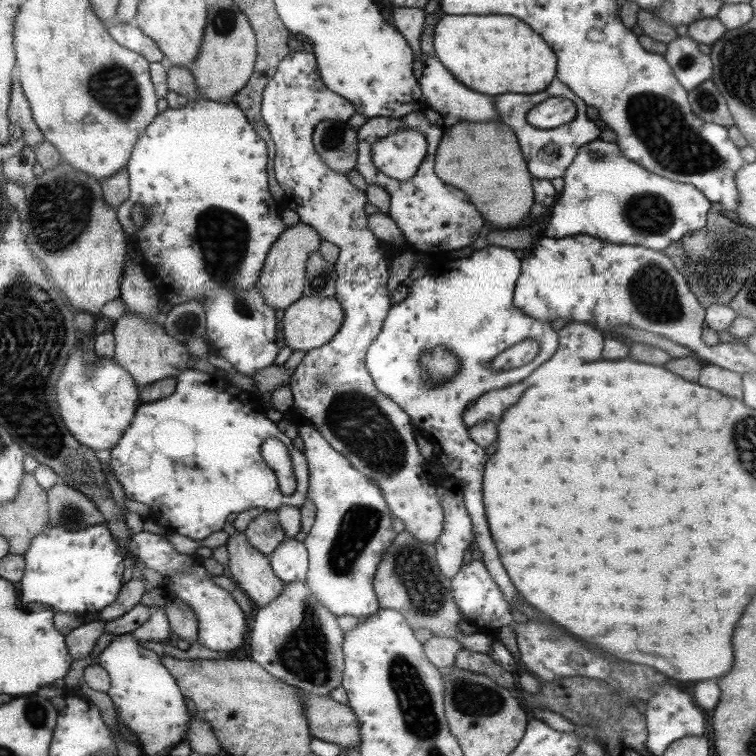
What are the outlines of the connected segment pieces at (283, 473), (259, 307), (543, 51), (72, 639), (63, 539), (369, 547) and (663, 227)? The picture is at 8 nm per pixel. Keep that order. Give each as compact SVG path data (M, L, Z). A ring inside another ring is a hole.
M274 437L263 442L263 458L279 478L280 488L290 496L294 495L296 490L297 473L300 470L294 470L292 459L290 459L287 452L288 449L286 449L284 443Z
M189 98L186 106L166 109L144 131L136 143L125 171L129 175L129 196L117 207L120 224L130 238L136 237L146 259L146 272L160 296L160 310L170 304L198 299L206 313L206 340L212 353L226 358L244 376L272 366L280 348L276 346L276 314L259 292L260 274L272 246L284 232L276 202L268 192L267 144L258 136L243 109L232 101ZM142 205L149 212L147 224L138 229L131 220L132 209Z
M445 15L434 26L433 50L458 80L488 96L506 92L536 94L546 90L556 76L552 48L514 16Z
M100 618L72 629L66 637L70 656L76 661L89 656L96 646L98 638L103 635L104 627L106 627L106 620Z
M106 524L82 527L80 531L63 529L47 525L43 534L32 539L28 552L23 554L26 562L24 577L18 582L21 599L24 604L47 604L56 612L72 612L86 615L89 612L99 612L110 606L119 596L124 574L124 550L112 536L111 529Z
M298 425L298 436L304 442L310 468L310 487L307 499L316 505L317 515L310 532L304 538L304 546L309 554L309 566L305 580L311 586L312 593L319 597L324 608L330 609L336 616L356 616L363 619L376 614L379 610L379 599L375 593L375 574L383 560L388 547L394 542L397 533L392 528L394 514L387 504L383 489L375 484L366 474L358 472L351 461L336 452L316 427Z
M600 139L584 145L563 178L565 186L551 206L546 237L558 240L588 234L612 244L644 244L667 252L671 243L679 242L688 232L707 227L706 216L712 206L707 196L692 184L668 180L627 160L616 143ZM590 153L602 156L593 159Z

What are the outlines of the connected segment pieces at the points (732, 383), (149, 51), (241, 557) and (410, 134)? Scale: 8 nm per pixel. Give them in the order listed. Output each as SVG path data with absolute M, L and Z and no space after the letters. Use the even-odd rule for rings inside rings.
M704 363L700 370L698 384L724 392L724 396L732 396L738 400L744 398L743 376L712 363Z
M135 23L108 24L107 31L124 48L140 53L143 57L147 57L148 61L166 62L166 57L156 41L145 34Z
M243 532L230 535L226 546L228 549L228 565L231 578L236 582L236 586L247 594L249 600L252 600L259 608L262 608L262 606L270 604L272 600L280 596L285 582L274 574L269 557L256 550Z
M416 129L400 131L389 138L378 139L372 145L374 167L399 182L410 181L427 157L428 141Z

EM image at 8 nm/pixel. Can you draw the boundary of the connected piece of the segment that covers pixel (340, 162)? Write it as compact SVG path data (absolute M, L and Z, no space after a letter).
M323 120L315 128L313 144L334 172L347 175L357 167L359 132L347 121Z

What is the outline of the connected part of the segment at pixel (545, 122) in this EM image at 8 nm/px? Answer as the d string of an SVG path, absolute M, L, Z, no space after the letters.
M555 96L550 97L550 100L542 100L542 104L532 108L532 112L528 112L528 120L536 128L550 131L574 122L578 111L579 109L574 106L572 100Z

